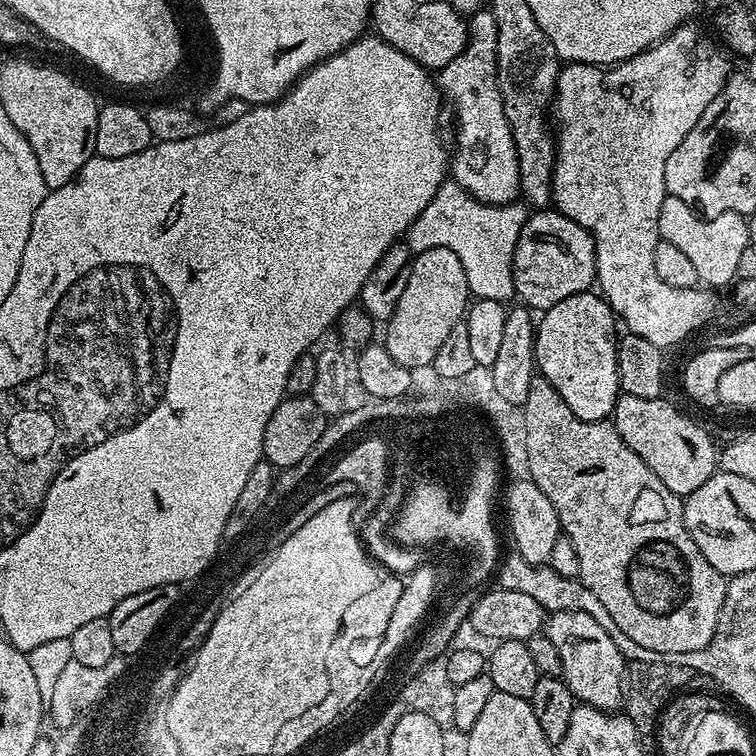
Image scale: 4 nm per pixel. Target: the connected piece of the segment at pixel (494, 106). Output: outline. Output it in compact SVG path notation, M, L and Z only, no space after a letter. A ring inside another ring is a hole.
M487 6L483 8L478 8L476 9L475 12L471 13L471 15L467 17L467 22L468 22L468 44L462 50L462 52L458 54L458 58L454 58L454 62L450 62L448 65L446 65L446 67L439 69L438 72L438 87L442 93L443 99L447 101L447 103L449 100L449 102L452 103L453 110L456 111L456 148L454 144L454 151L451 153L450 156L450 176L453 181L459 183L461 187L463 187L466 191L469 192L470 195L472 195L474 198L478 198L484 204L492 204L492 205L511 204L517 199L517 197L520 196L520 179L518 178L518 158L516 157L516 151L514 150L514 138L510 134L510 124L506 122L506 110L502 106L502 94L500 93L500 87L498 86L498 82L496 81L496 42L498 40L498 24L494 22L494 14L492 13L491 8Z

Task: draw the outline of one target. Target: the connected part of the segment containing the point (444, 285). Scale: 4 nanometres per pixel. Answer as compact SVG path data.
M435 248L415 253L412 257L410 278L406 282L406 290L402 290L402 298L398 298L398 306L394 306L394 314L386 322L388 328L384 332L382 345L390 354L391 360L409 370L417 370L427 365L438 354L442 342L446 342L446 334L454 330L454 326L463 321L470 303L470 289L466 282L466 270L462 262L458 262L458 254L449 248Z

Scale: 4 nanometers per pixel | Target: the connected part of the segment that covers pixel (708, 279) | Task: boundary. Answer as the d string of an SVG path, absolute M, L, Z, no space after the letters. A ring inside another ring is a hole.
M665 196L662 210L658 210L658 226L655 231L660 240L682 250L694 270L698 270L700 284L712 290L721 290L736 280L740 255L750 246L748 243L748 221L737 212L727 212L705 218L695 208L682 202L677 196Z

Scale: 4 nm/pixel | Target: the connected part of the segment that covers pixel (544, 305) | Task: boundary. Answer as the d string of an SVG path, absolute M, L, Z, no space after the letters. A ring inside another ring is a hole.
M536 210L529 215L527 222L522 226L522 234L518 238L518 246L514 250L512 263L512 277L516 287L516 296L521 305L529 309L547 310L562 298L570 298L570 294L589 291L596 279L596 244L587 228L578 226L570 218L555 210Z

